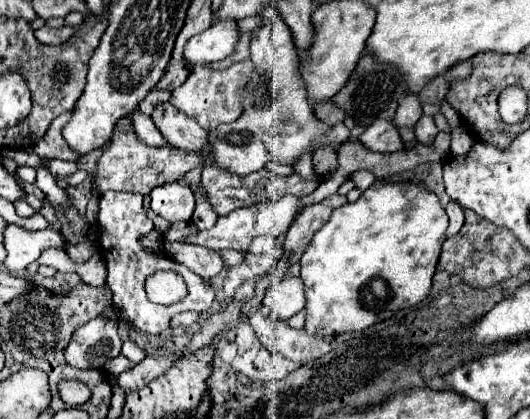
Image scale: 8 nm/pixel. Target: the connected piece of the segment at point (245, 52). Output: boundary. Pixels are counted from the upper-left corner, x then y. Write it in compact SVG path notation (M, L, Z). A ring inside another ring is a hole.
M251 32L243 34L235 47L235 52L225 60L217 61L210 64L211 68L215 70L222 70L229 67L232 63L246 60L250 57L250 39Z

